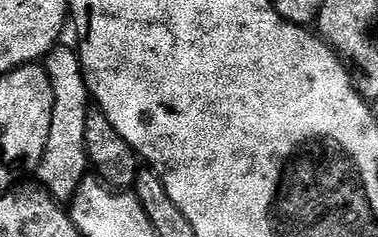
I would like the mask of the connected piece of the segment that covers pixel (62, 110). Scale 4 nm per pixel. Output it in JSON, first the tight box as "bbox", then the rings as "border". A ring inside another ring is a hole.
{"bbox":[34,44,90,203],"border":[[[56,44],[42,62],[54,87],[54,107],[50,119],[50,139],[46,139],[46,151],[42,151],[40,166],[34,170],[34,177],[55,201],[68,203],[90,173],[86,145],[86,117],[90,108],[90,94],[79,52],[73,46],[71,49],[64,44]]]}

